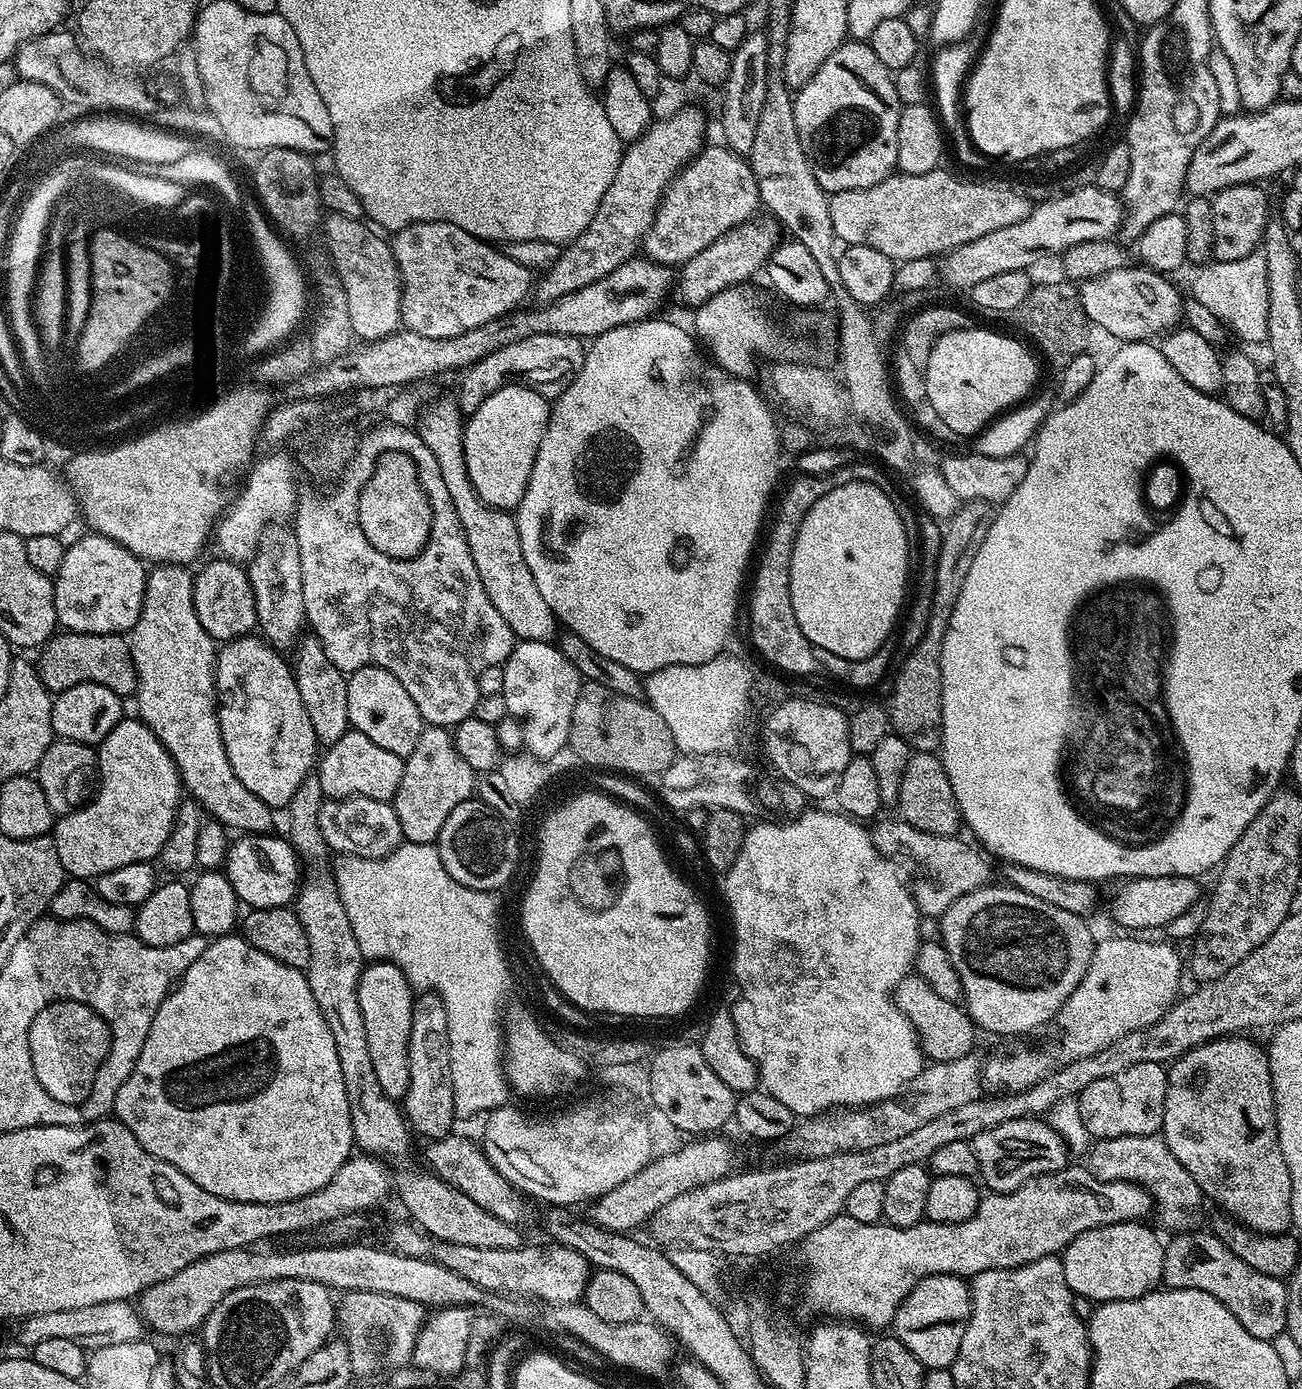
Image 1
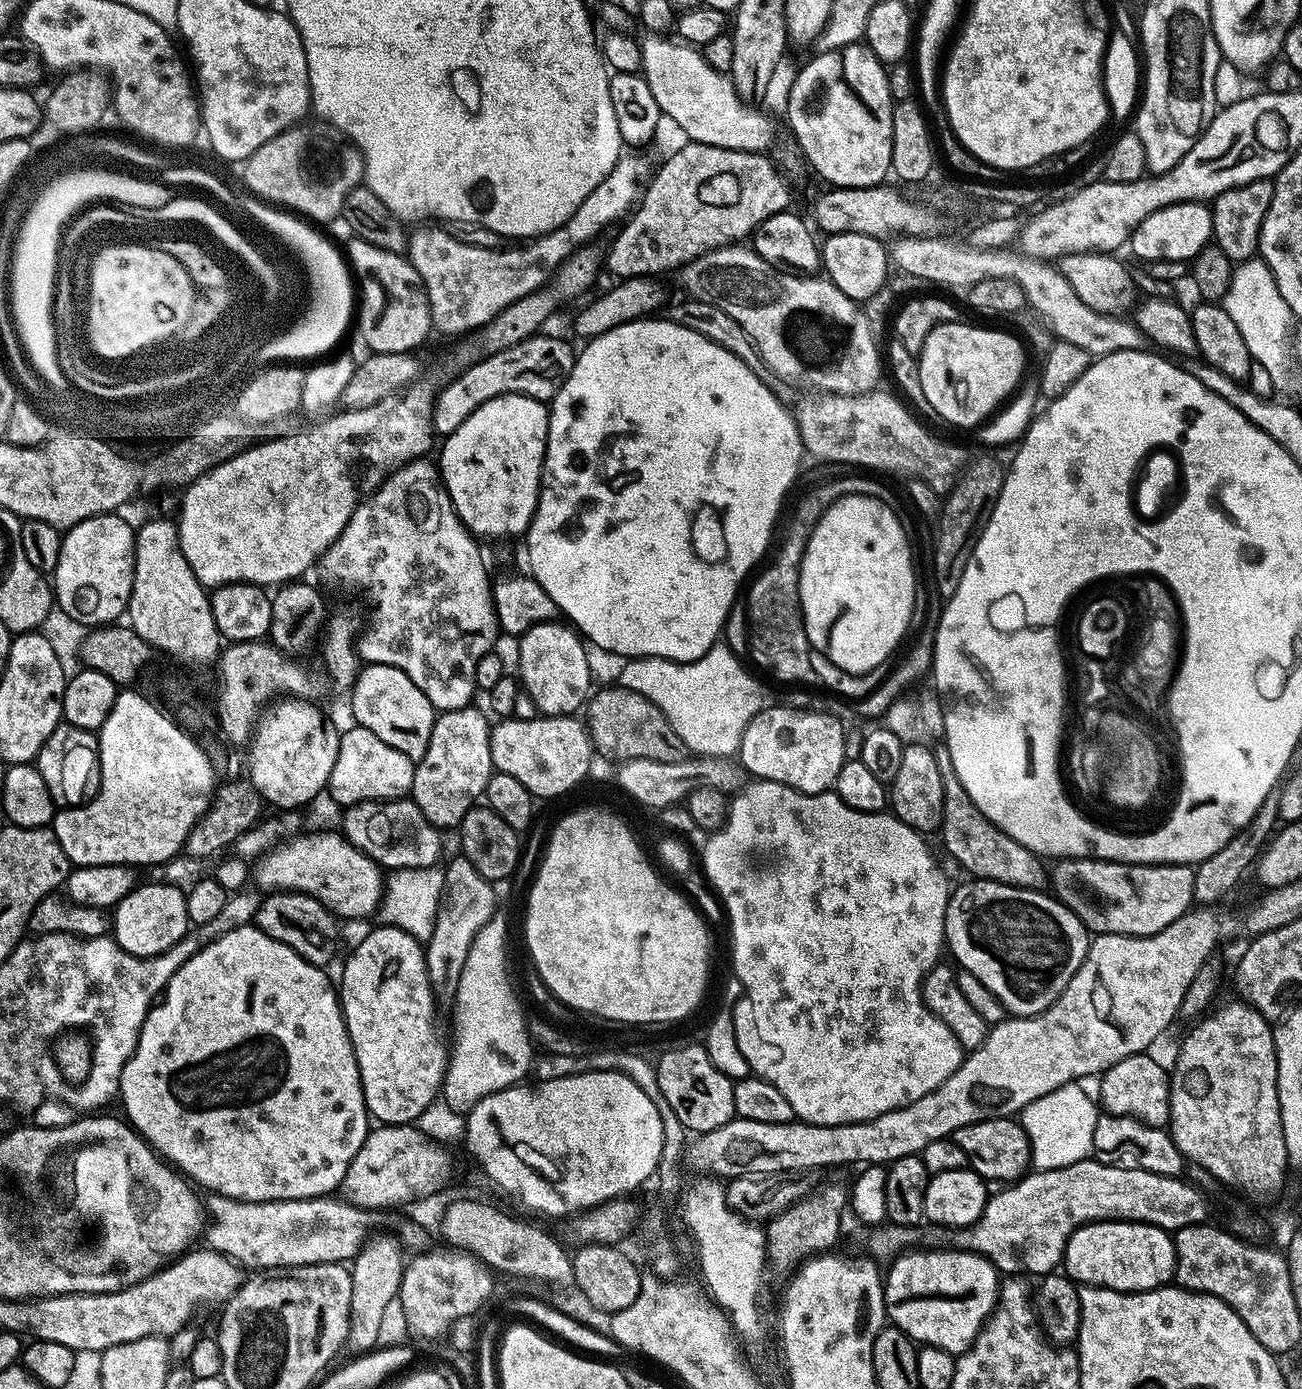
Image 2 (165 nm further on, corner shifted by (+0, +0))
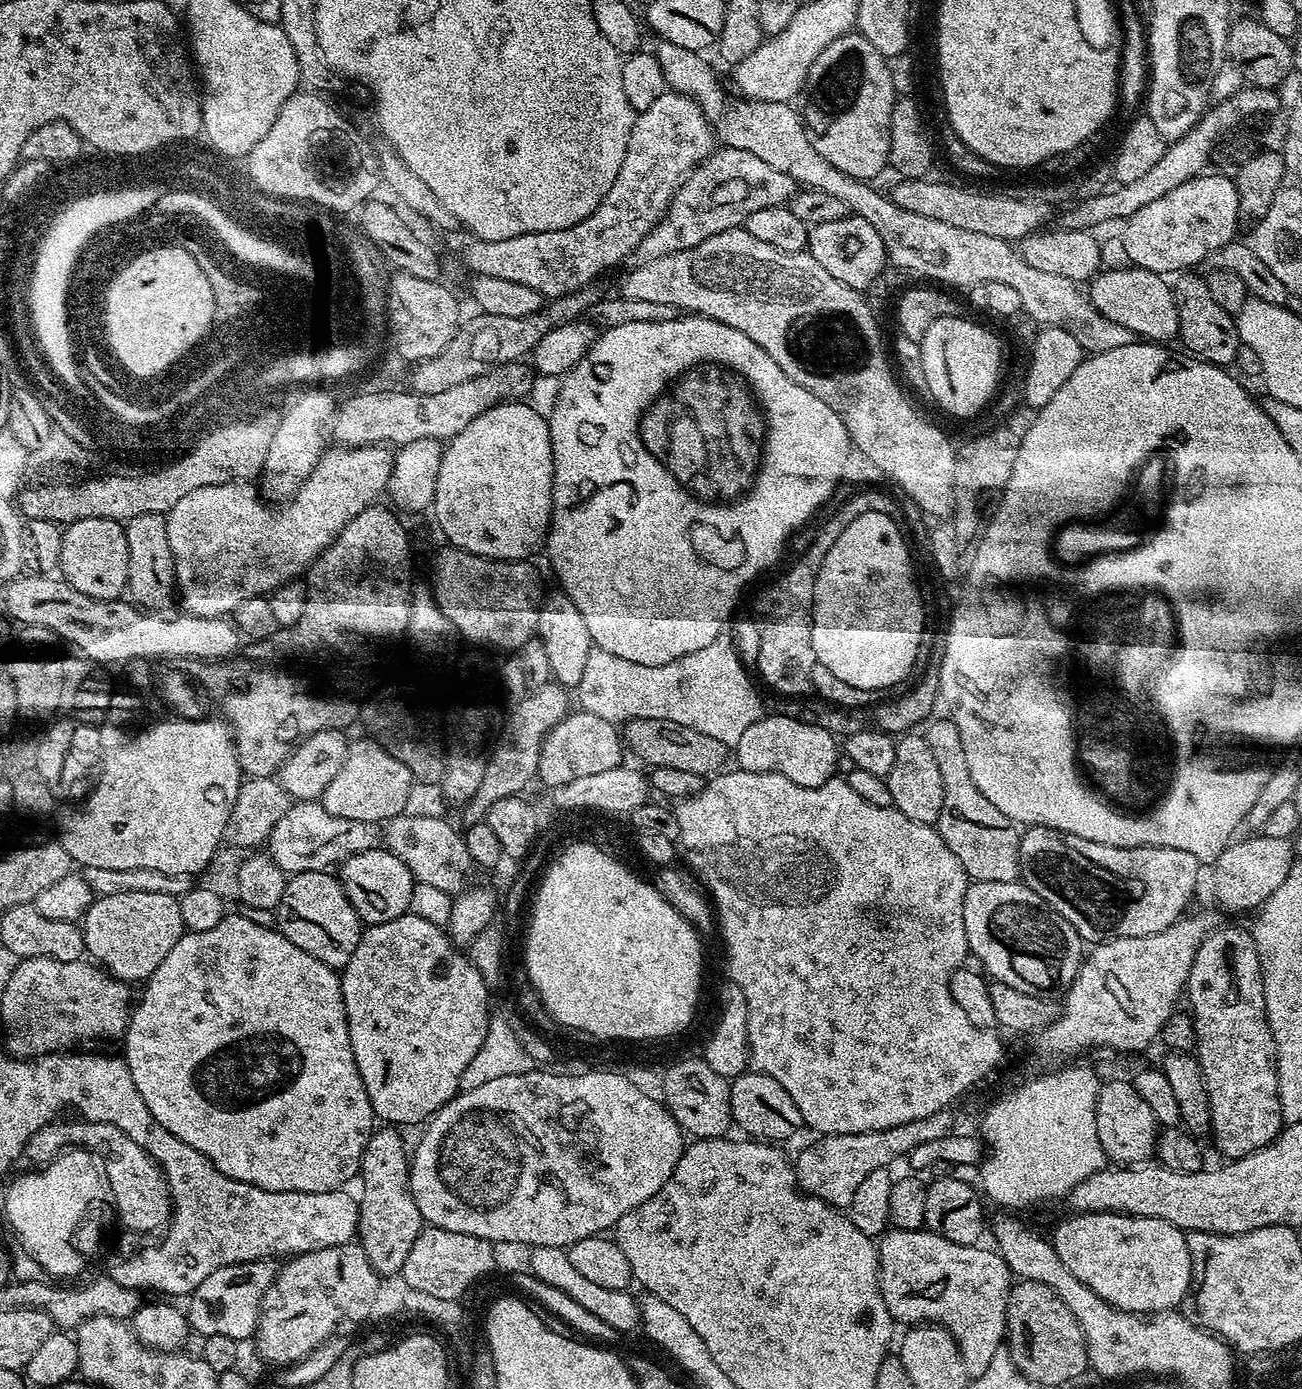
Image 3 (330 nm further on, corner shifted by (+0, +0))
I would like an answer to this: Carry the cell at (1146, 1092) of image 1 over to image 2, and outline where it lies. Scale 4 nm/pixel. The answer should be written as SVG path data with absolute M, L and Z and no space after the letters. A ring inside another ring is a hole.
M1141 1054L1122 1058L1110 1066L1099 1077L1099 1103L1109 1116L1133 1116L1155 1128L1167 1129L1172 1118L1172 1085L1169 1073L1152 1057L1152 1054Z

